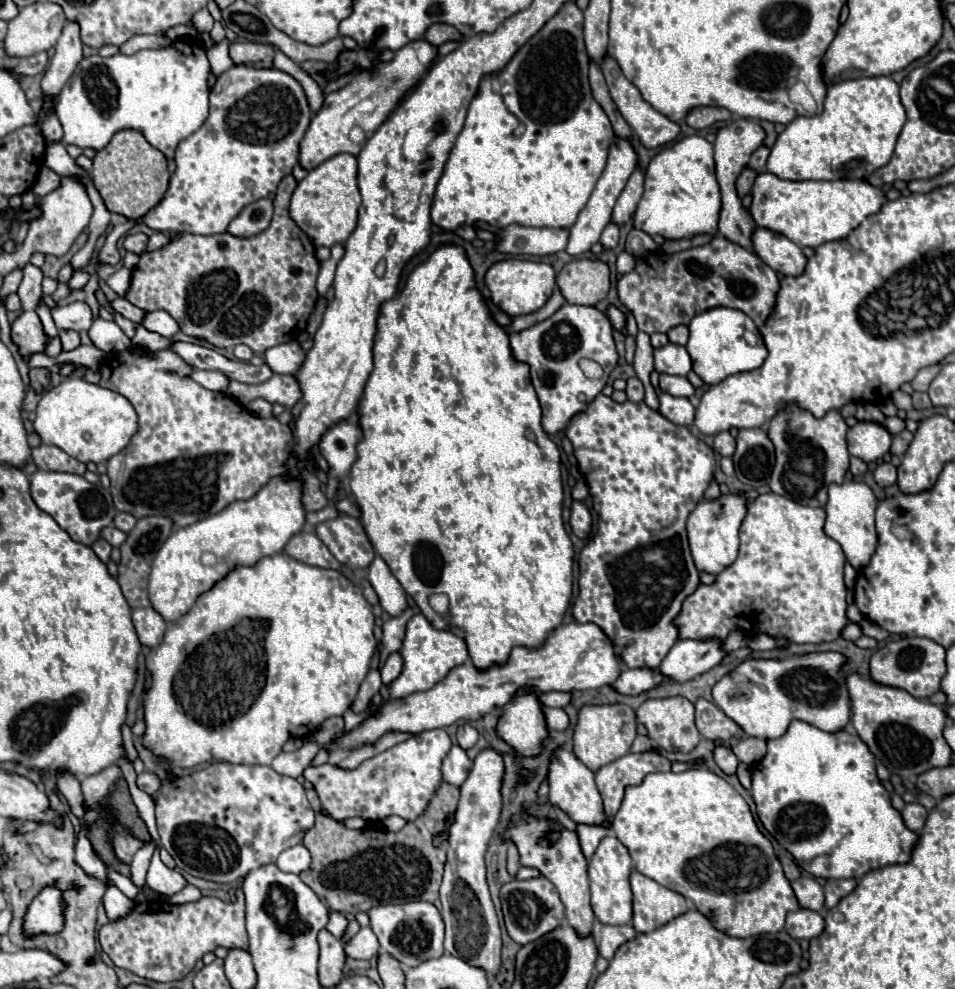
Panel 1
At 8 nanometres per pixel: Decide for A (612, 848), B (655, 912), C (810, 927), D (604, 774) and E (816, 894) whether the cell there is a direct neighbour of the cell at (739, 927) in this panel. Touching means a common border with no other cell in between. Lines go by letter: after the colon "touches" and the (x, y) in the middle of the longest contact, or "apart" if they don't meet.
A: touches (625, 847)
B: touches (663, 885)
C: touches (787, 914)
D: touches (635, 784)
E: touches (795, 894)

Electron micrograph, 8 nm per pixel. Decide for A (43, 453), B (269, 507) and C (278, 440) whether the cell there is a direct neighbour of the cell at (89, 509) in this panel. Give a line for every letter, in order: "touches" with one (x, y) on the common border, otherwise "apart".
A: touches (61, 471)
B: apart
C: touches (111, 500)

